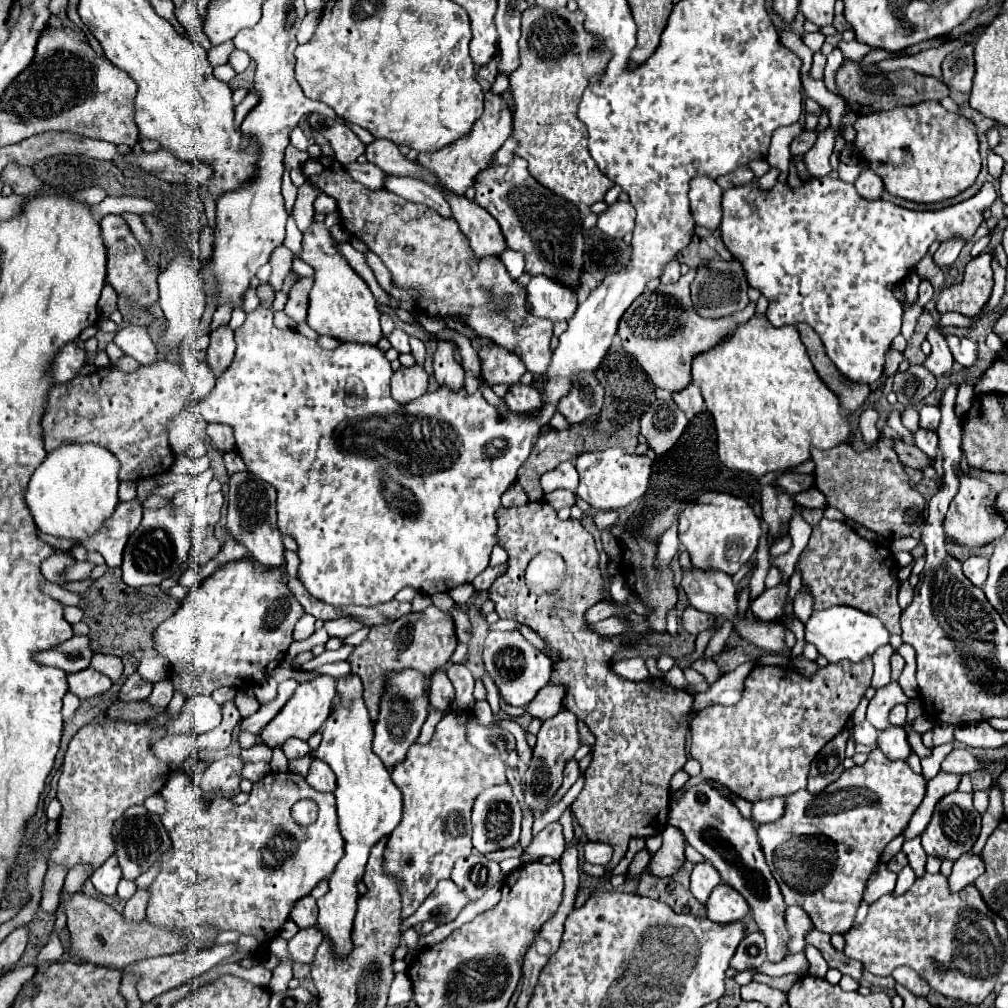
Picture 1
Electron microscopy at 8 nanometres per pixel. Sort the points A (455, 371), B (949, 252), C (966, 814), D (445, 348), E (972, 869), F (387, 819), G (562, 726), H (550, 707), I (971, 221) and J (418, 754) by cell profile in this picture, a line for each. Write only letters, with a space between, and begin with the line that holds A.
A D
B
C
E
F
G
H
I
J

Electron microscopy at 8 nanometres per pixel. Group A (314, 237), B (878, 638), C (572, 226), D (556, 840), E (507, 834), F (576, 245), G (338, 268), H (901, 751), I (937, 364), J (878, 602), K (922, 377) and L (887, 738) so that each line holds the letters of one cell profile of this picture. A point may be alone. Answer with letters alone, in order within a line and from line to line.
A G
B
C F
D
E
H L
I
J
K

